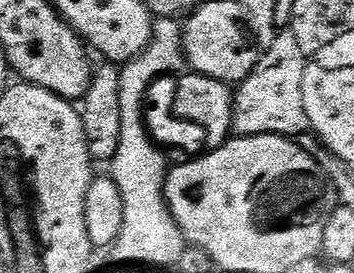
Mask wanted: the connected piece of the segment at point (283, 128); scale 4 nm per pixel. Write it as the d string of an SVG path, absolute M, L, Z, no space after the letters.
M290 29L279 30L275 40L261 56L255 71L241 82L234 95L232 128L237 136L274 134L290 139L311 130L303 102L302 87L308 79L308 60Z

